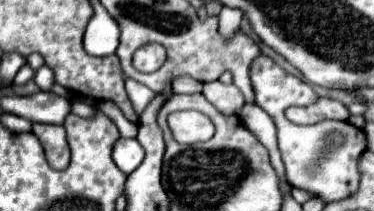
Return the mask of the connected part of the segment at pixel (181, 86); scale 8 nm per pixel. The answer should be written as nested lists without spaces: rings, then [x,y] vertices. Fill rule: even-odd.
[[[182,75],[182,77],[176,77],[172,81],[172,91],[174,93],[200,93],[202,91],[202,83],[194,81],[188,75]]]

